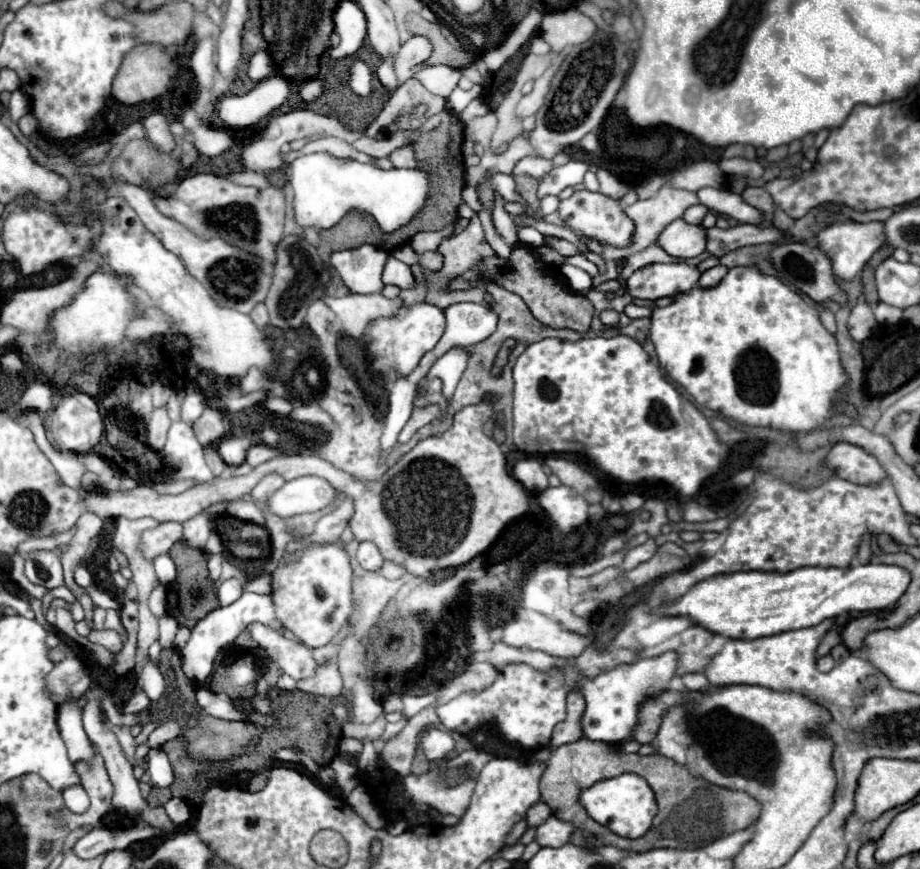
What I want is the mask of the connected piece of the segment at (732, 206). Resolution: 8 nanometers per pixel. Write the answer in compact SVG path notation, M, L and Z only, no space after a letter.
M699 189L697 197L701 205L709 207L711 211L717 211L719 215L727 215L739 223L761 223L765 219L763 211L745 203L741 195L727 191L727 189Z

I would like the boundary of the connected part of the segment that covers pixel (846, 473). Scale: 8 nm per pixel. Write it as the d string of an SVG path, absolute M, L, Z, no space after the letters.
M844 441L825 447L831 447L825 457L825 465L837 471L837 475L845 481L857 485L873 485L887 477L885 469L877 463L877 459L873 459L873 455L867 455L859 447L853 447Z

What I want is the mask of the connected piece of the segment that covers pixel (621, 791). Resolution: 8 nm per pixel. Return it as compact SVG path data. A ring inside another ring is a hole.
M625 773L625 775L613 777L613 779L599 781L593 787L581 791L581 803L585 805L587 813L595 821L609 827L613 833L617 833L621 837L629 837L629 839L643 837L649 831L651 821L657 813L655 795L653 795L649 783L643 777L633 775L633 773Z

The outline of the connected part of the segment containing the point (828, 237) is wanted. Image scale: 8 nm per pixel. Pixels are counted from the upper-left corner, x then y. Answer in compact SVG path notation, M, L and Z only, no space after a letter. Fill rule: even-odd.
M873 221L873 223L837 223L837 225L829 225L829 227L821 229L813 237L813 241L829 257L829 261L833 265L833 275L837 279L849 281L849 279L855 279L861 273L861 269L865 267L869 257L883 245L885 231L883 231L881 221Z

